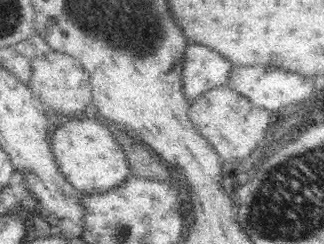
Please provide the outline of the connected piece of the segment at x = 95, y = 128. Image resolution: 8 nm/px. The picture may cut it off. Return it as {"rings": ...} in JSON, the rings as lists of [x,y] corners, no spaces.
{"rings":[[[75,119],[57,127],[53,135],[53,154],[59,171],[77,191],[109,191],[125,181],[127,159],[109,129],[93,119]]]}

